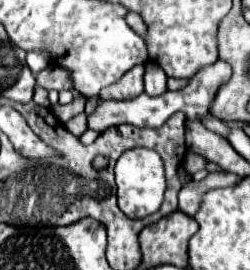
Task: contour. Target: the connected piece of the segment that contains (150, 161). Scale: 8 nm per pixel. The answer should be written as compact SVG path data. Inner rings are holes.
M131 148L127 150L115 164L115 180L117 180L117 196L119 196L119 208L123 214L129 218L145 218L153 214L161 202L163 202L163 192L165 192L165 174L163 174L163 160L149 148ZM139 186L139 196L133 202L127 204L127 192L129 188Z

